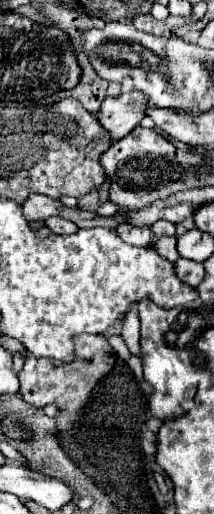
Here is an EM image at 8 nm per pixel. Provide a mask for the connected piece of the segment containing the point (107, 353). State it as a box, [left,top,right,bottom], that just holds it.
[18,333,114,413]

